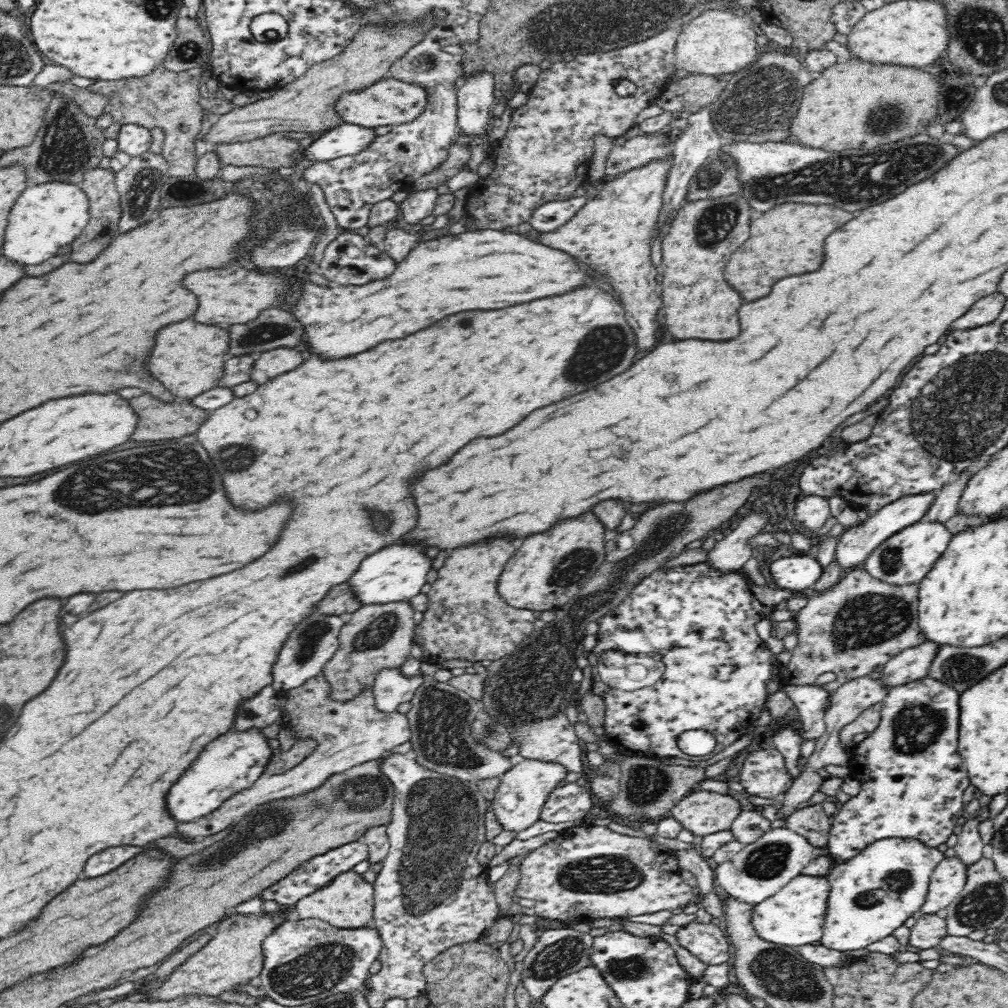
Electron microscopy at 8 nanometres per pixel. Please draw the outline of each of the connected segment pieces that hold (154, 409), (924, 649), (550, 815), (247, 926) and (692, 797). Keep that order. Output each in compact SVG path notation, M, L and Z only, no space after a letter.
M150 394L134 398L132 404L140 414L134 440L172 440L194 434L211 415L190 400L160 402Z
M927 638L920 644L905 648L884 665L882 683L890 688L928 676L940 647L940 644Z
M576 782L557 786L544 803L540 819L552 824L584 821L586 814L592 810L592 798L591 791Z
M291 908L274 914L234 914L222 920L212 930L212 938L194 956L182 963L166 980L162 987L150 992L151 1000L176 1000L180 996L214 996L218 998L224 992L241 992L238 986L248 986L253 978L258 978L264 968L263 945L268 936L284 923Z
M704 791L692 792L677 802L669 816L696 836L708 836L730 829L741 813L740 802L731 794Z

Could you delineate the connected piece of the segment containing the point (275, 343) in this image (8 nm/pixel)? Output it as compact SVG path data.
M268 310L256 322L230 328L230 354L236 356L254 352L254 356L258 357L267 350L287 346L309 355L312 345L304 341L304 332L304 324L290 310Z

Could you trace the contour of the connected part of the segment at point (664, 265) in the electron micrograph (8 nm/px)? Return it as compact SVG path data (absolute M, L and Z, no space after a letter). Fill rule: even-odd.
M735 193L730 196L720 196L714 198L703 198L698 200L686 201L677 210L677 215L669 222L666 236L662 238L662 262L660 262L660 276L662 276L662 300L664 300L664 308L666 308L666 326L670 330L670 334L674 334L676 338L702 338L702 340L730 340L730 336L738 336L740 332L740 320L738 320L738 308L742 306L742 294L736 292L728 280L724 278L724 266L728 264L732 252L742 246L748 238L748 230L750 230L750 214L752 214L752 206L750 200L741 193Z

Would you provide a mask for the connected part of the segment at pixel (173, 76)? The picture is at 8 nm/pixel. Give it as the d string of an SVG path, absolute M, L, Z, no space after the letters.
M208 61L193 69L182 72L166 70L163 64L144 76L123 78L117 81L107 80L88 87L93 93L100 92L108 96L108 104L104 112L113 116L114 121L124 124L136 124L151 129L163 128L165 139L161 153L169 164L171 177L197 176L196 164L200 156L196 153L195 139L202 128L204 101L200 96L202 72L210 71Z

